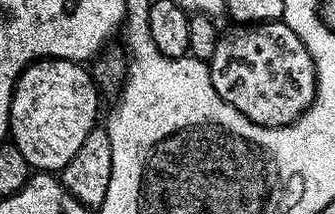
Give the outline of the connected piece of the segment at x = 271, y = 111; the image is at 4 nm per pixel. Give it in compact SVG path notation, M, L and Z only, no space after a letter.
M281 22L273 24L238 24L219 35L216 50L208 62L210 77L216 94L228 106L232 106L240 114L244 114L252 122L260 126L284 126L299 120L310 109L316 94L316 65L312 54L300 42L292 30Z

